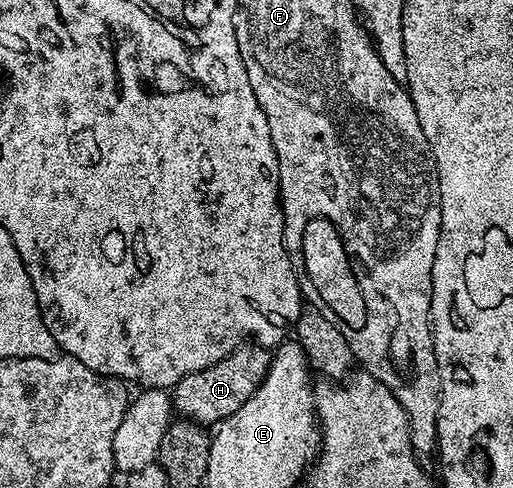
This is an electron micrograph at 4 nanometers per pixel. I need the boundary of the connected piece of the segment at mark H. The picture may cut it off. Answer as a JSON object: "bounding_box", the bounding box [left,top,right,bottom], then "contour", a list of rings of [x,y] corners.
{"bounding_box":[171,342,270,424],"contour":[[[252,342],[242,344],[230,356],[215,362],[215,366],[207,366],[207,370],[187,374],[187,378],[180,380],[171,390],[172,411],[194,424],[220,424],[231,414],[235,414],[235,410],[239,410],[239,406],[243,406],[243,402],[247,402],[251,394],[255,394],[255,390],[259,390],[269,369],[270,359],[270,349]]]}

